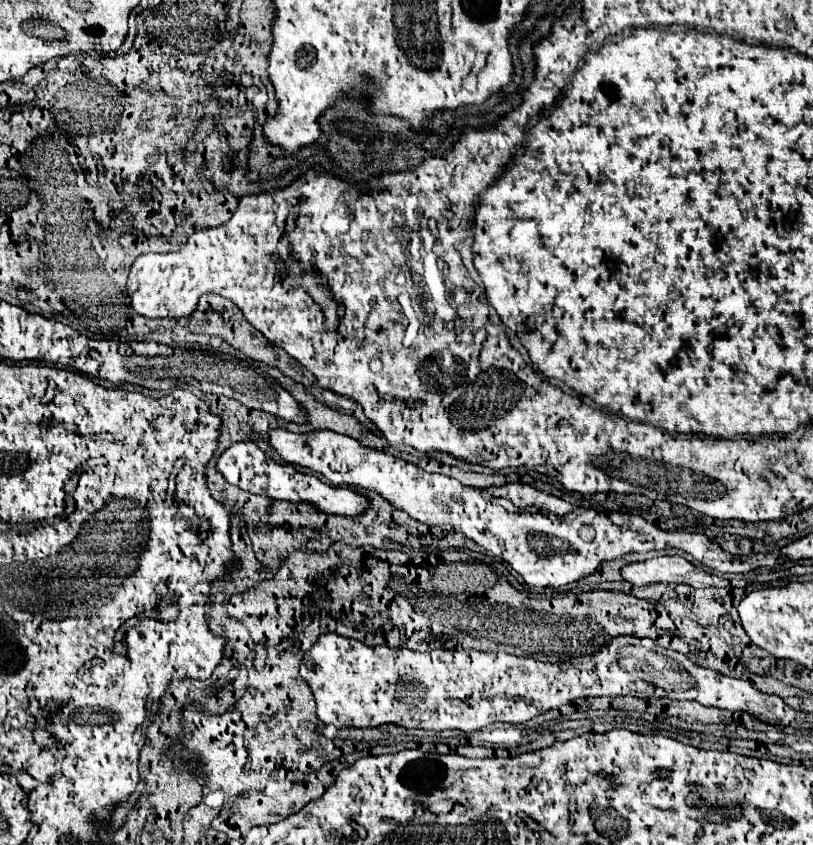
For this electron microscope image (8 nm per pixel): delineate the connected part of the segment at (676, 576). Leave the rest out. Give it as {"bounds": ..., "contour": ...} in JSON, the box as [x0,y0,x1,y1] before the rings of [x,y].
{"bounds":[622,555,730,589],"contour":[[[680,555],[672,557],[654,557],[642,563],[630,563],[622,567],[624,581],[634,585],[652,585],[652,583],[684,583],[694,589],[702,587],[728,587],[730,581],[708,575],[704,569],[694,567]]]}

